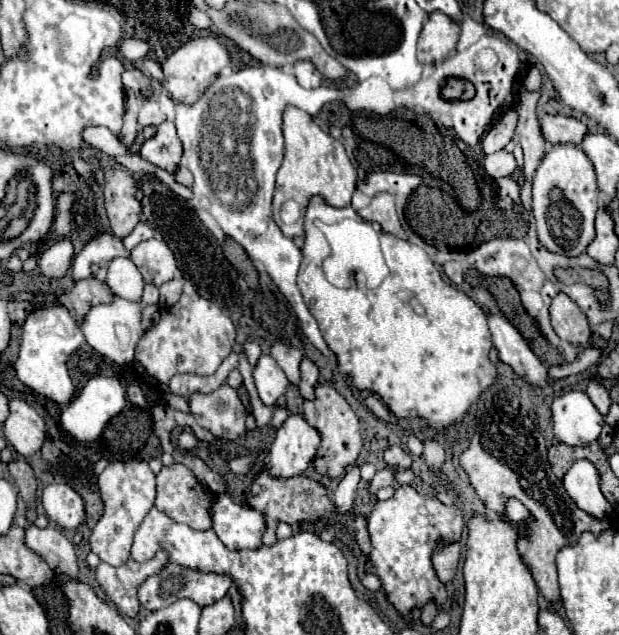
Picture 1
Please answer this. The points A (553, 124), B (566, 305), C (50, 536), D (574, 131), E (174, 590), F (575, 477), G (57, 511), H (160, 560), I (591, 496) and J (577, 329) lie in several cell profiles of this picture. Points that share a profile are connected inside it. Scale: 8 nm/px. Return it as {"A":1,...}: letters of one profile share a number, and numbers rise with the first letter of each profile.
{"A":1,"B":2,"C":3,"D":1,"E":4,"F":5,"G":6,"H":7,"I":5,"J":2}

